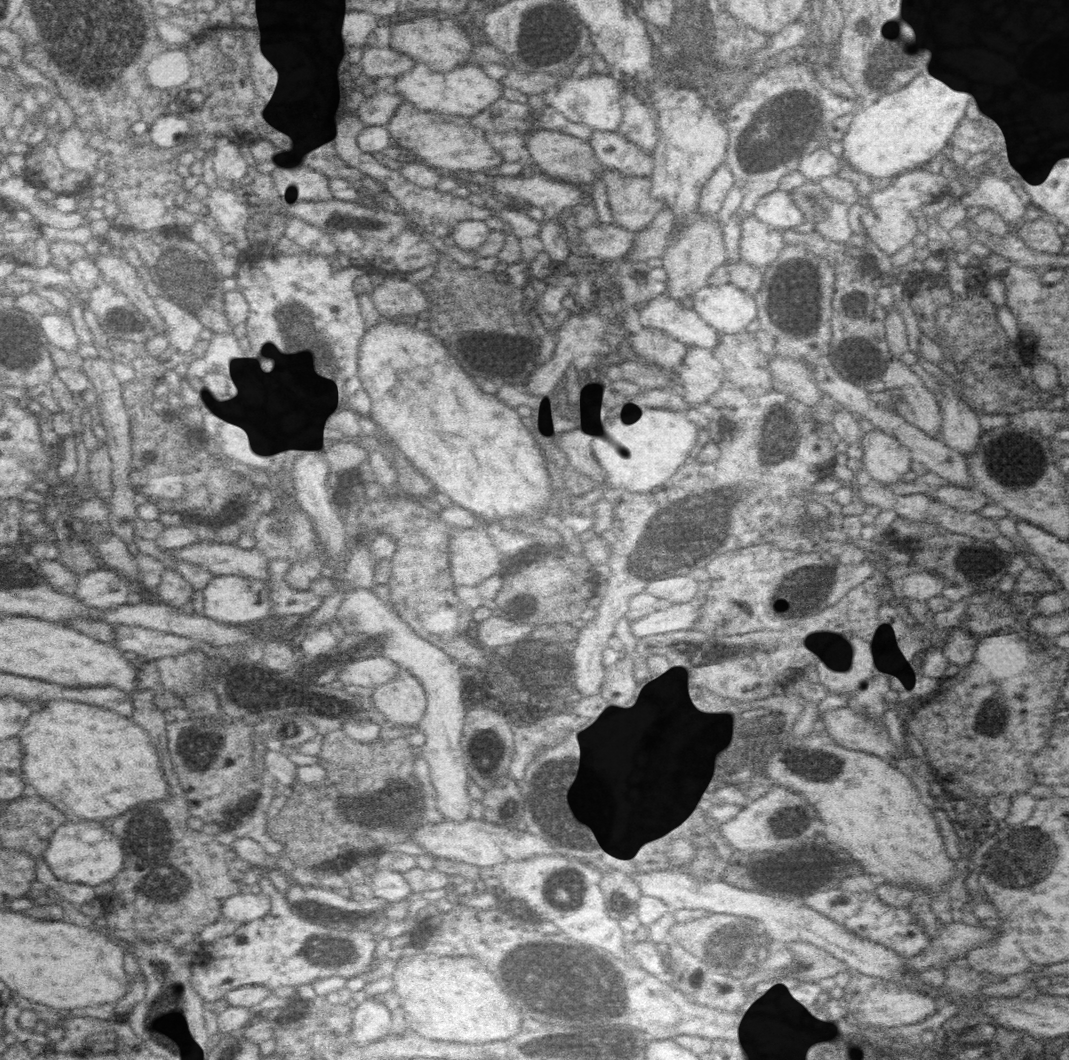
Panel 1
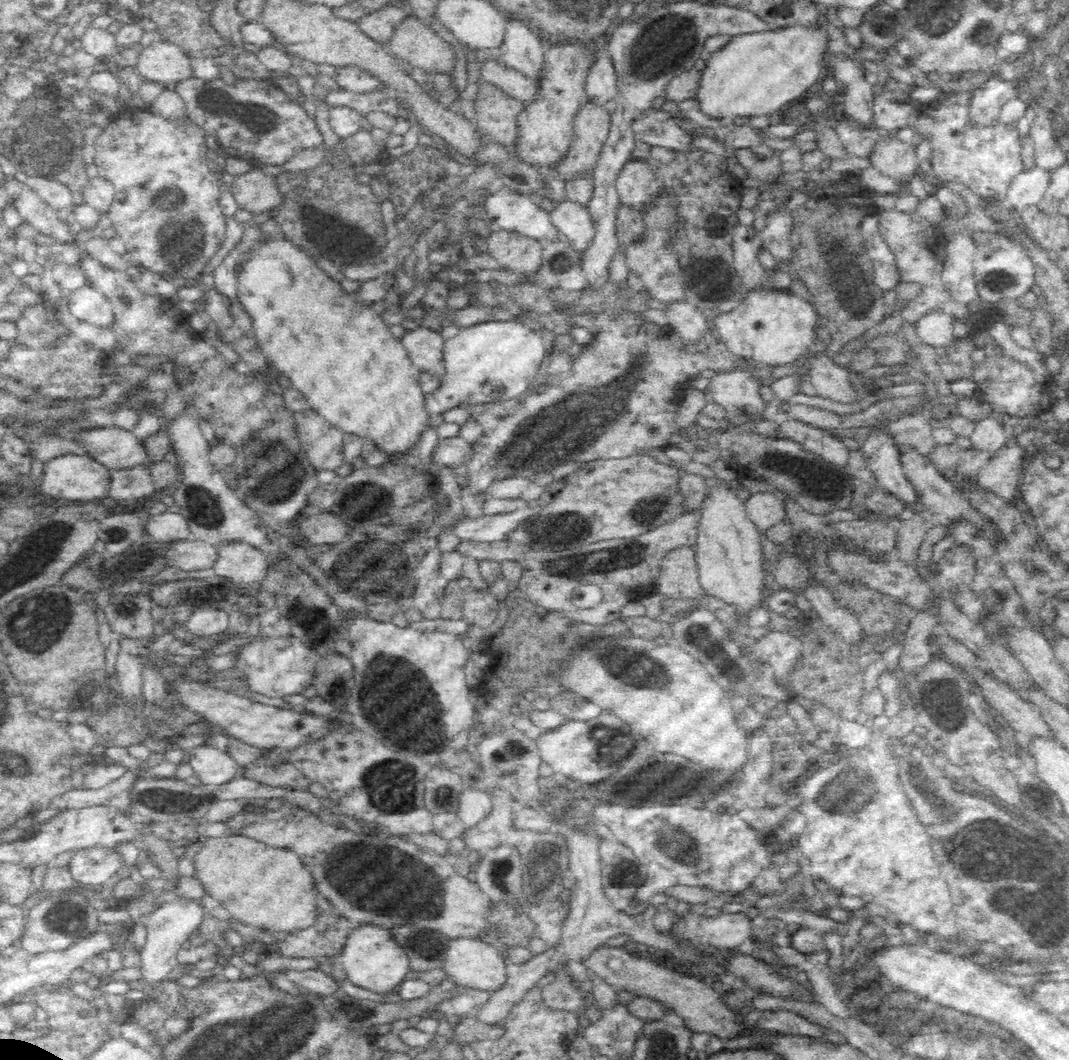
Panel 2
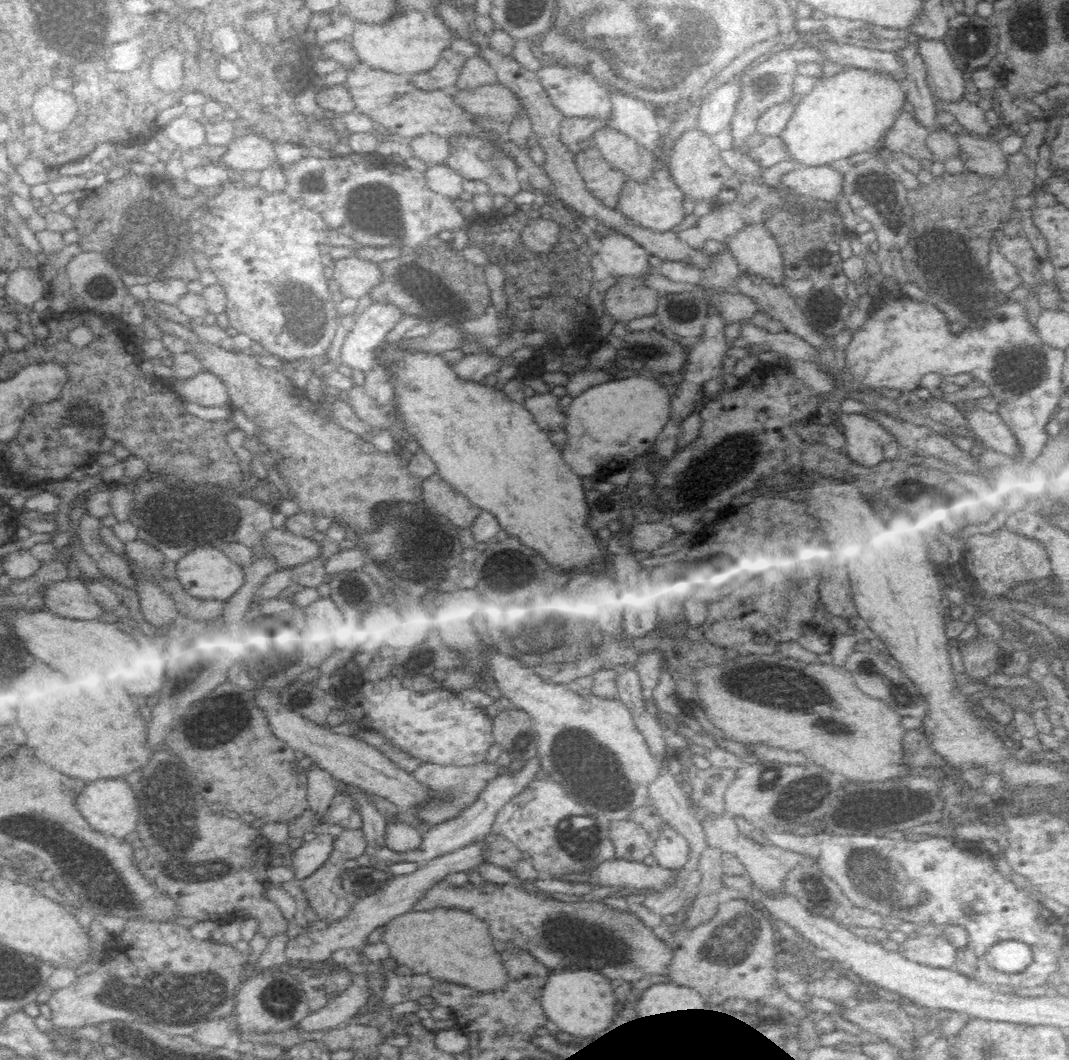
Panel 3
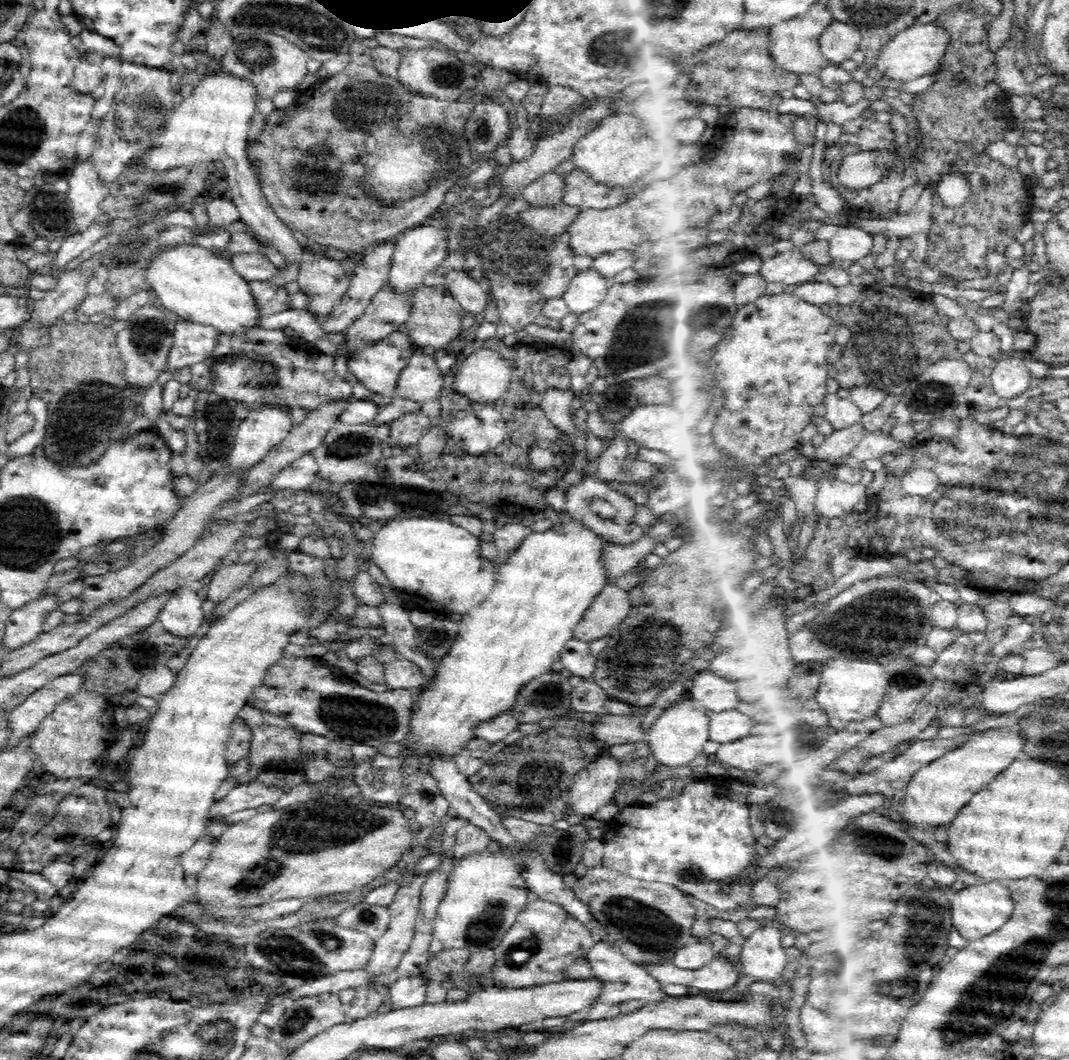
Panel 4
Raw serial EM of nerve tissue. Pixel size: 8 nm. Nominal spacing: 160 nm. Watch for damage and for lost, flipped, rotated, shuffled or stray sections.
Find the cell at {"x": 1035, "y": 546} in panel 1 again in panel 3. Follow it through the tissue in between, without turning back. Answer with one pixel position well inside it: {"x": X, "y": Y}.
{"x": 904, "y": 340}

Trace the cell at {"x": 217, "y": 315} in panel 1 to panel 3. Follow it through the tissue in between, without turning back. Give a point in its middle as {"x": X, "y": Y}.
{"x": 139, "y": 223}

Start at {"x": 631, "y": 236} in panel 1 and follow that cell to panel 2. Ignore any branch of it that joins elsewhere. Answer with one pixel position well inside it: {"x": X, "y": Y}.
{"x": 307, "y": 32}

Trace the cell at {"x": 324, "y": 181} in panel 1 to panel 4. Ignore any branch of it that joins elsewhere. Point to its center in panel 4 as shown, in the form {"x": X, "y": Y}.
{"x": 792, "y": 269}

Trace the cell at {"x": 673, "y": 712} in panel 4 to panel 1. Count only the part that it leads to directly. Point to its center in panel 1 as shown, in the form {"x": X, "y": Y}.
{"x": 402, "y": 701}

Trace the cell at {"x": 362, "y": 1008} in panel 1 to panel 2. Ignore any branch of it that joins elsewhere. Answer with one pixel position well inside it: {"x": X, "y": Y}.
{"x": 169, "y": 926}

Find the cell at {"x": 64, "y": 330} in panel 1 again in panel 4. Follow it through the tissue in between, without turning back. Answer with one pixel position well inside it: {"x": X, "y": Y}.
{"x": 1009, "y": 378}

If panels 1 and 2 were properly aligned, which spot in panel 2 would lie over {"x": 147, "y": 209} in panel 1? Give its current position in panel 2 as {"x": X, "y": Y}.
{"x": 21, "y": 80}

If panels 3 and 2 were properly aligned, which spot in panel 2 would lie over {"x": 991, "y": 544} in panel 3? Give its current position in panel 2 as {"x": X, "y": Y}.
{"x": 827, "y": 531}

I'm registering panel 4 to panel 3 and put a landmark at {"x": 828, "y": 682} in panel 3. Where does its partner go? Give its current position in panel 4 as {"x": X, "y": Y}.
{"x": 253, "y": 834}

